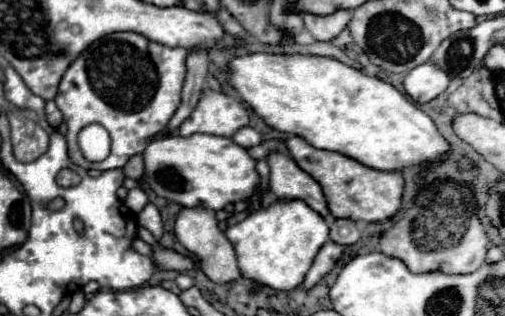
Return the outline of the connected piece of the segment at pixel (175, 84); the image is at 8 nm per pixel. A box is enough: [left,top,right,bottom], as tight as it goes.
[55,32,187,170]

